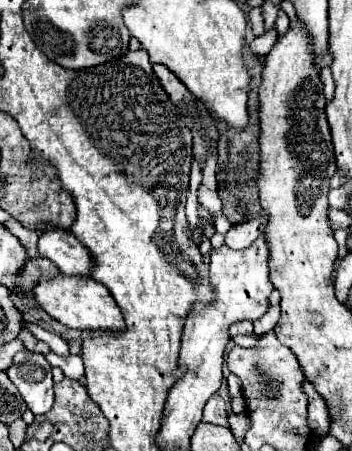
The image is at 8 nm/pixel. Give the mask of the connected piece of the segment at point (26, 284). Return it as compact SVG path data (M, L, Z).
M37 257L37 259L29 259L27 265L23 267L21 275L17 277L17 285L21 291L27 291L31 293L31 289L35 287L37 279L53 279L57 277L61 271L49 263L49 259L43 259L43 257Z

